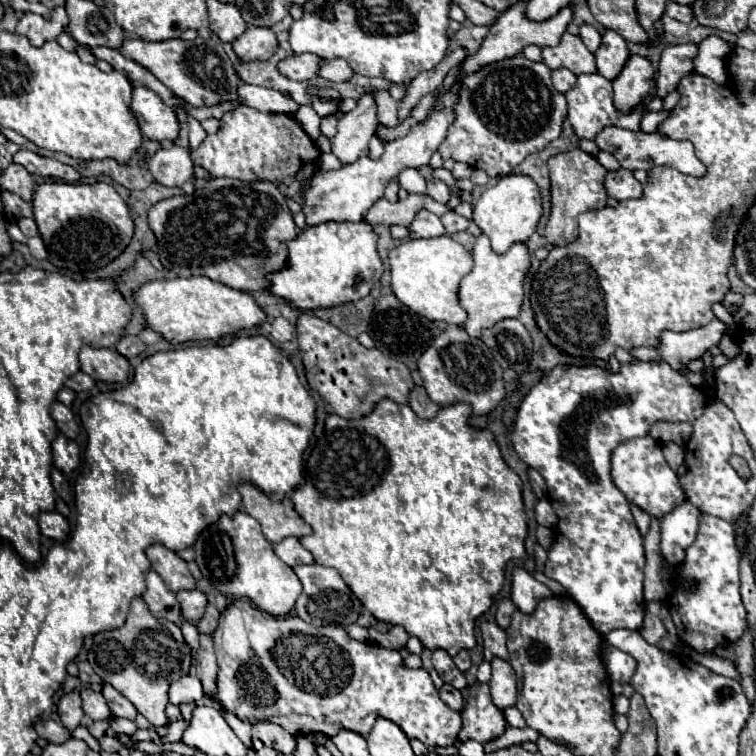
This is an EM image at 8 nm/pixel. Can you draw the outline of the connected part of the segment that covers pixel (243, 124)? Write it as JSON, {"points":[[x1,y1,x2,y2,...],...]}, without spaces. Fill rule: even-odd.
{"points":[[240,106,234,112,228,112,222,116,222,128,216,134,208,134,206,140,196,148,190,150,194,164,206,168,210,172,212,178,236,178,236,180,246,180,246,182,254,182,254,180,274,180,280,188,282,194,286,198,294,198,298,202,302,202,302,188,306,186,308,178,318,170,318,158,320,158,320,150,318,146,308,138,308,134,296,124,296,120,292,116,286,114,278,114,278,116,270,116,266,112,258,112,256,108,250,106]]}

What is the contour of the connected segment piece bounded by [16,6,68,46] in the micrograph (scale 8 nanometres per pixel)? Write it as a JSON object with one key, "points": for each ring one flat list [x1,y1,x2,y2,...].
{"points":[[62,6,52,12,52,20,44,20,38,14,26,12,16,26,16,34,26,36,32,46,42,46,48,40,56,40,64,24,68,24,68,14]]}

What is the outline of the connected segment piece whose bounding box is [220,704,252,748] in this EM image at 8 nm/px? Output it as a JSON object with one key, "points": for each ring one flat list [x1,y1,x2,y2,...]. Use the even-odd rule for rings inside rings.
{"points":[[220,704,220,712,222,712,222,716,224,716,224,720,228,722,228,726,236,732,236,736,242,740,242,744,246,746,246,748,252,748,252,734,250,734,250,724,246,724,246,722,242,722,238,716,234,716,232,712,228,712,222,704]]}

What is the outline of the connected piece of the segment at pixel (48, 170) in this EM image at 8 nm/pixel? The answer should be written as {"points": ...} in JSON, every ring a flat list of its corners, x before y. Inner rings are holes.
{"points":[[30,150,16,152,14,162,22,164,30,174,38,174,42,178,56,178,56,180,62,180,62,182,68,182,68,184,80,180,80,174,72,166,62,164,58,160,52,160,52,158,38,156]]}

